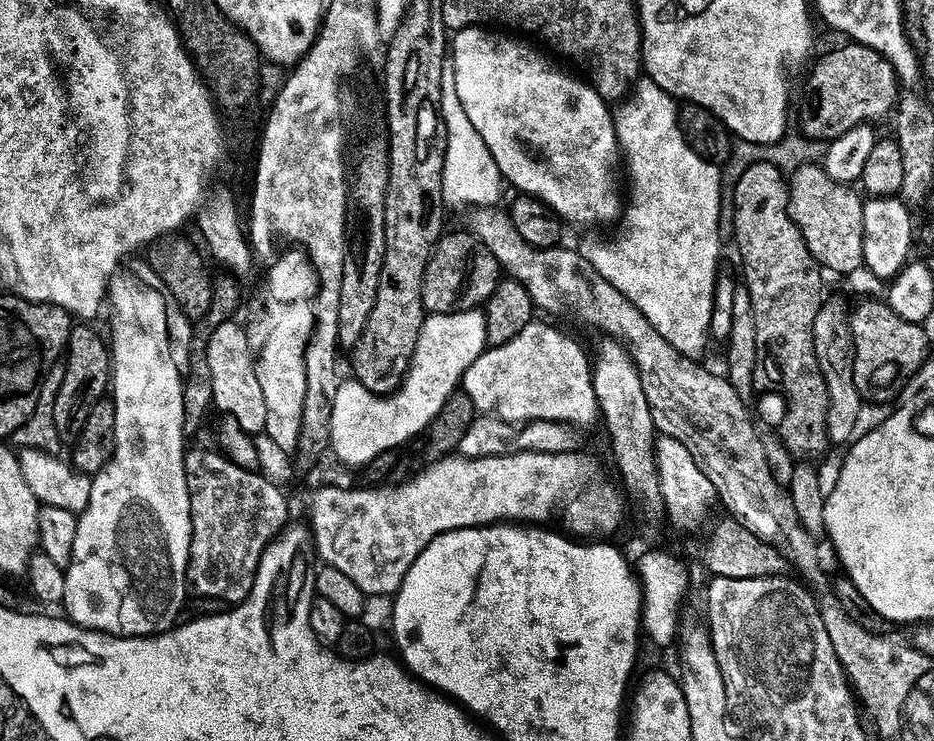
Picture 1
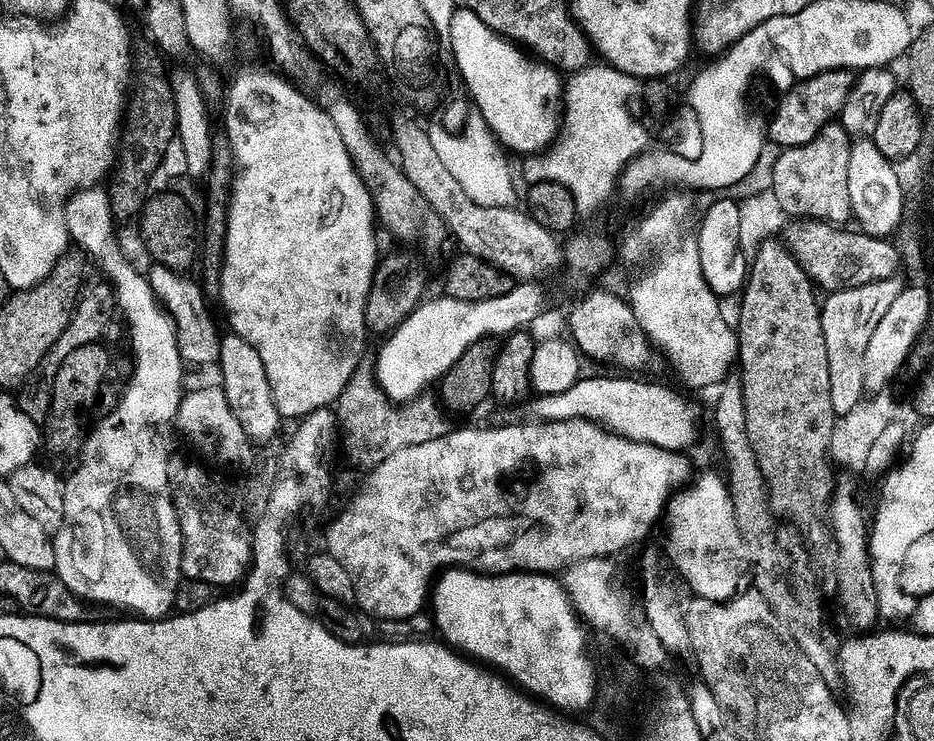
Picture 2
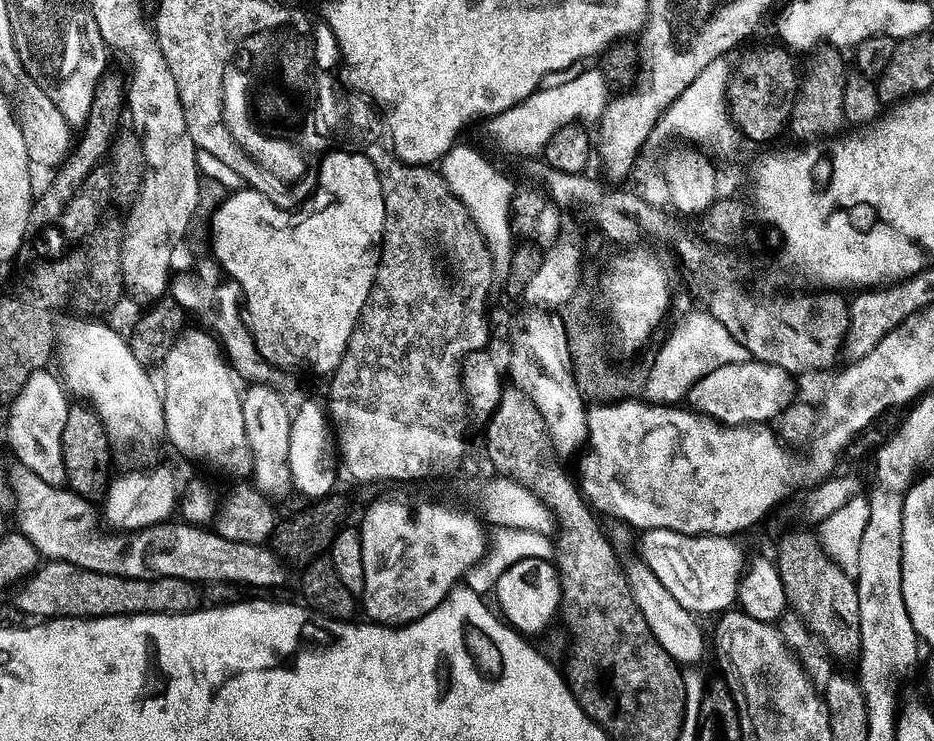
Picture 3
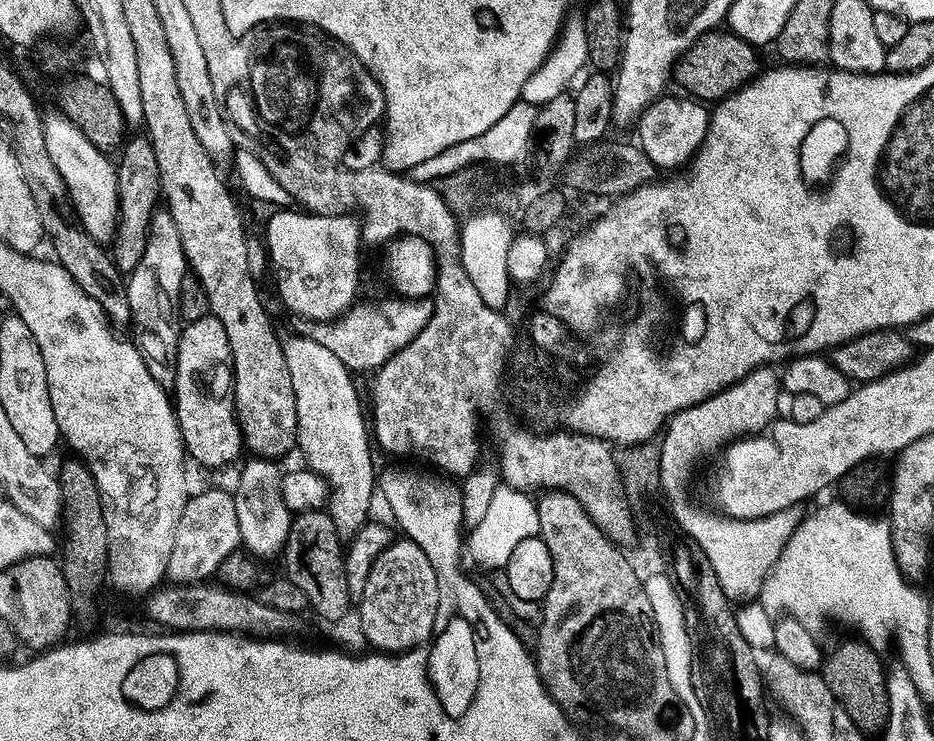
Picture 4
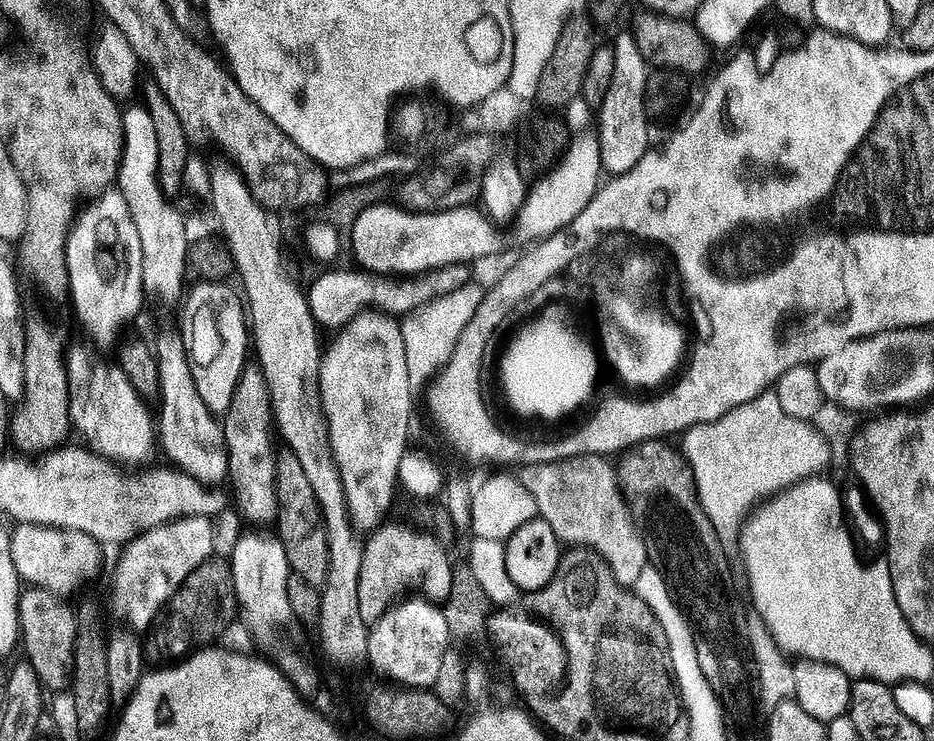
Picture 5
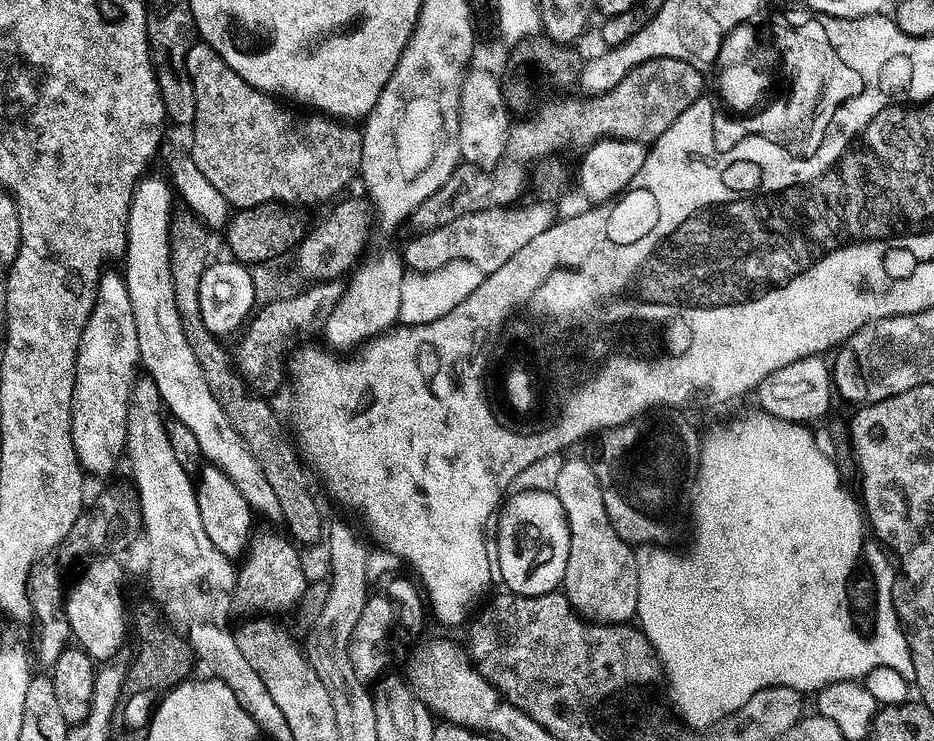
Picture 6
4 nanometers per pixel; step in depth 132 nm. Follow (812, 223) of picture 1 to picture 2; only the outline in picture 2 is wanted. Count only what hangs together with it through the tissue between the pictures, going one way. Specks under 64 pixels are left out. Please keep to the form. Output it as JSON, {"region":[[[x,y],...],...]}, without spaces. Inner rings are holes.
{"region":[[[843,123],[825,124],[810,142],[797,148],[785,148],[774,166],[771,190],[777,194],[783,215],[788,218],[821,220],[837,226],[853,219],[850,200],[849,169],[854,140]]]}

